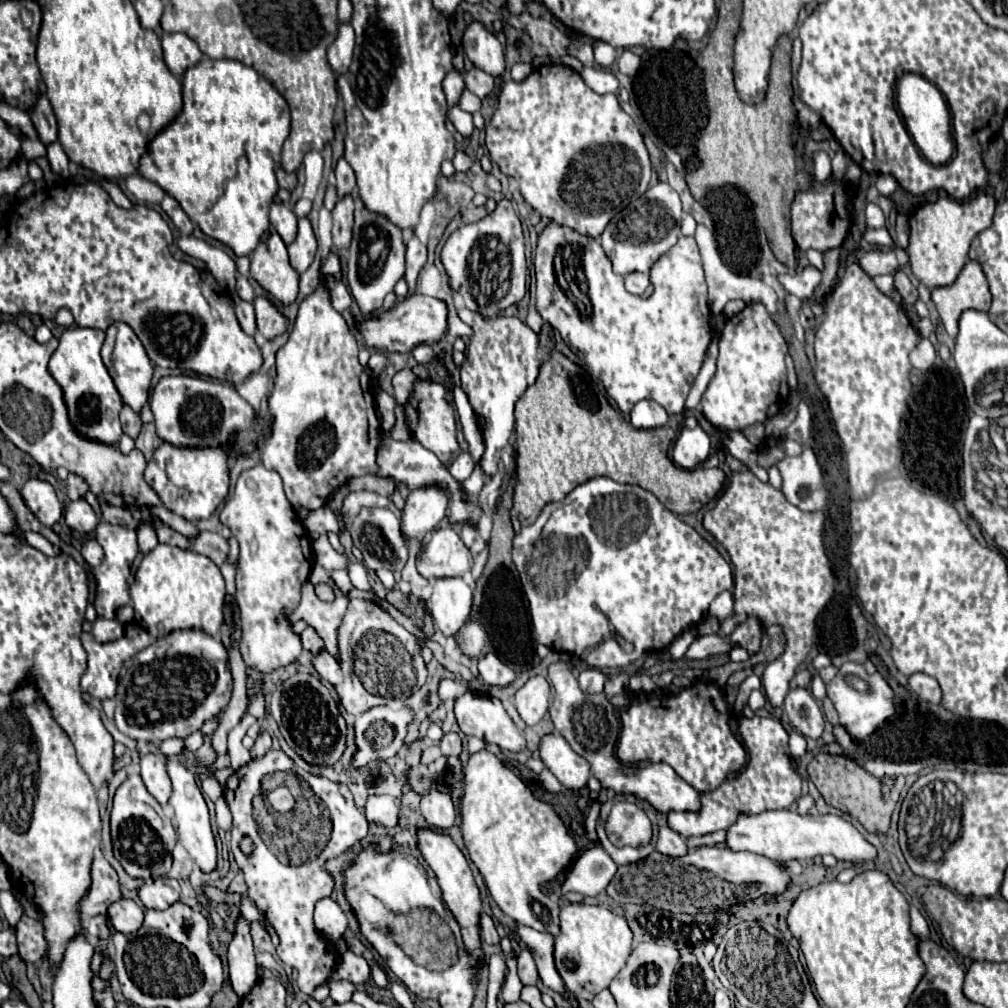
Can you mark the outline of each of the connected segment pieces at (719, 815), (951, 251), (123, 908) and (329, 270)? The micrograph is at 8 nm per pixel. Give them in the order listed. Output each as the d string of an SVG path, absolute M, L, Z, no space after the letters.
M742 717L738 721L738 735L746 747L748 761L744 769L726 779L718 789L700 795L700 811L670 811L668 825L684 837L706 835L718 829L726 829L736 821L736 813L762 813L764 809L788 809L800 799L802 779L792 767L792 755L788 747L788 733L782 723L772 717Z
M978 193L970 201L954 201L950 197L940 197L936 203L928 203L917 209L910 217L910 267L920 283L928 289L950 287L962 267L968 263L968 249L972 239L992 225L994 217L994 197Z
M120 899L108 907L108 921L118 933L134 933L144 921L144 909L132 899Z
M330 253L322 265L322 273L326 275L332 275L336 279L340 279L340 263L338 263L338 255L336 253Z

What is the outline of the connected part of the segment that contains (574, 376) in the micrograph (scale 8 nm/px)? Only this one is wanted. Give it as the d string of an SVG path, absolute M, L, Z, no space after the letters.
M558 351L552 353L550 359L546 359L542 365L540 365L540 375L536 379L536 383L532 387L528 387L528 391L524 393L524 397L520 397L520 401L516 403L516 487L514 487L514 507L512 507L512 513L520 519L522 525L530 525L532 521L536 521L536 517L542 513L542 509L552 503L552 501L562 501L576 485L580 483L586 483L588 479L594 479L594 477L610 477L614 479L616 483L624 483L624 485L640 485L642 489L650 491L652 495L656 495L660 499L662 505L668 503L668 509L672 509L674 513L678 515L684 515L684 513L694 513L698 511L700 507L704 507L722 487L724 483L724 473L720 469L706 469L706 467L698 467L698 469L680 469L672 459L670 459L670 443L674 441L674 435L676 431L672 427L658 427L658 429L634 429L606 399L606 395L598 389L598 385L592 381L590 373L584 371L582 367L578 367L574 361L570 361L568 357L560 355Z

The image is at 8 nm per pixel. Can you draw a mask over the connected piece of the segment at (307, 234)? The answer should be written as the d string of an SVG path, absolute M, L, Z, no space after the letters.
M308 217L298 219L298 235L288 245L292 267L298 273L302 273L302 271L306 271L310 267L310 263L314 261L314 255L316 255L316 247L318 247L316 237L314 237L314 231L312 231L312 225L310 225Z

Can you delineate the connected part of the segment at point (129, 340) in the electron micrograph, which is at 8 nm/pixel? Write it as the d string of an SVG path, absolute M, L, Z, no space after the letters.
M118 321L112 323L106 329L106 341L102 347L102 359L104 365L108 367L118 393L122 395L122 401L128 403L134 411L140 411L142 405L148 401L148 391L150 391L150 379L152 379L152 363L140 343L140 339L136 337L136 333L132 331L130 325Z

